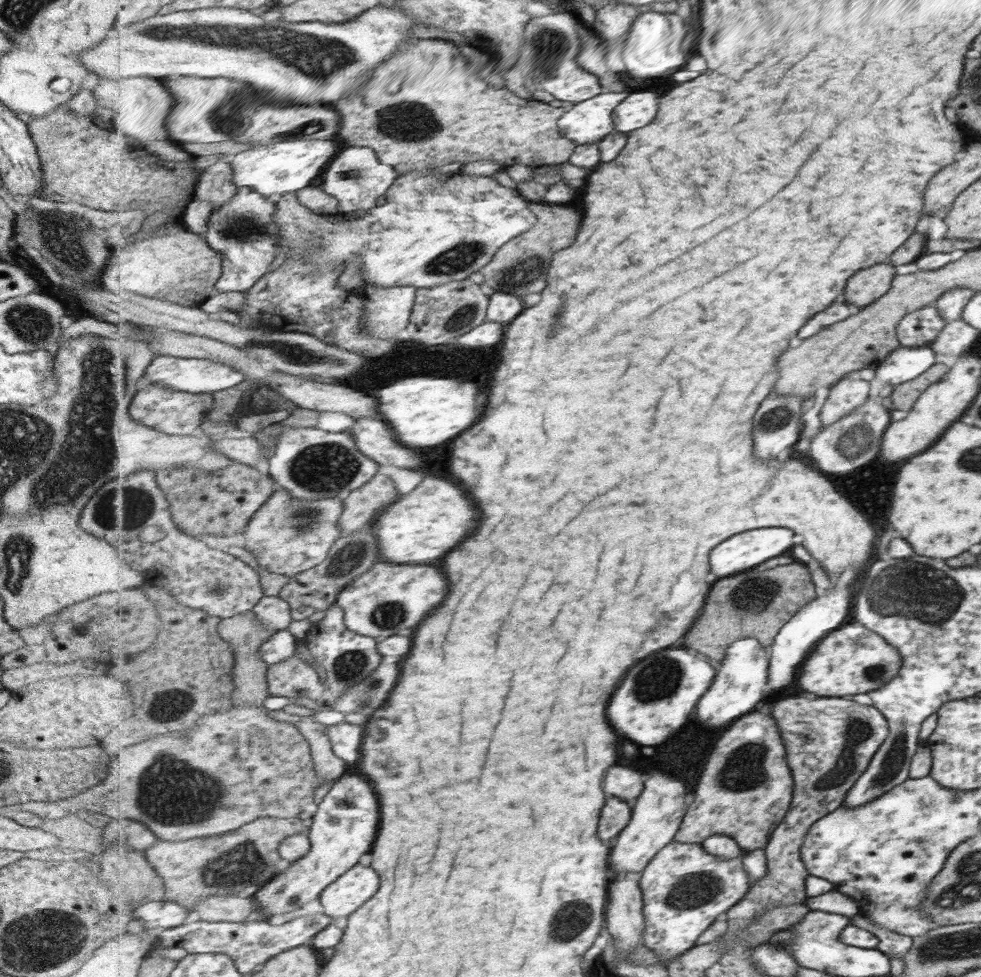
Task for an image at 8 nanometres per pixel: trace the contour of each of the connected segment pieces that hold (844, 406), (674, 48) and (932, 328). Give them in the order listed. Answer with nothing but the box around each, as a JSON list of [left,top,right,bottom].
[[820,376,873,428],[622,9,689,78],[898,303,945,348]]

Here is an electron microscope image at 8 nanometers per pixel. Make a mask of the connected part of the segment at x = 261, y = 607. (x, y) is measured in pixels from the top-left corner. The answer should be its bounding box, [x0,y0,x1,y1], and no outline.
[253,595,292,632]

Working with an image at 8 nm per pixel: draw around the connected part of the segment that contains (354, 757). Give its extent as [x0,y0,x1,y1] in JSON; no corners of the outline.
[328,722,365,767]

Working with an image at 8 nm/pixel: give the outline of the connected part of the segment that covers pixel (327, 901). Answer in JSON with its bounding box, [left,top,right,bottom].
[320,864,379,918]

